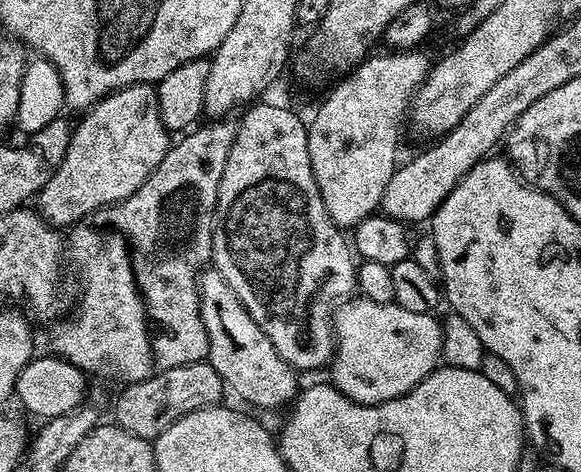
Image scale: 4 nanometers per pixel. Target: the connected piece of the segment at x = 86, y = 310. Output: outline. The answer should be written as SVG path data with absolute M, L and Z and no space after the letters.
M77 230L68 238L68 266L82 277L82 295L78 298L78 311L71 318L63 317L53 327L55 330L50 334L50 346L54 350L51 351L62 361L80 368L87 376L104 374L110 370L111 376L119 378L122 384L149 378L152 373L152 330L148 325L146 304L138 293L138 285L134 283L134 265L130 263L129 245L117 232L98 235L94 230Z

